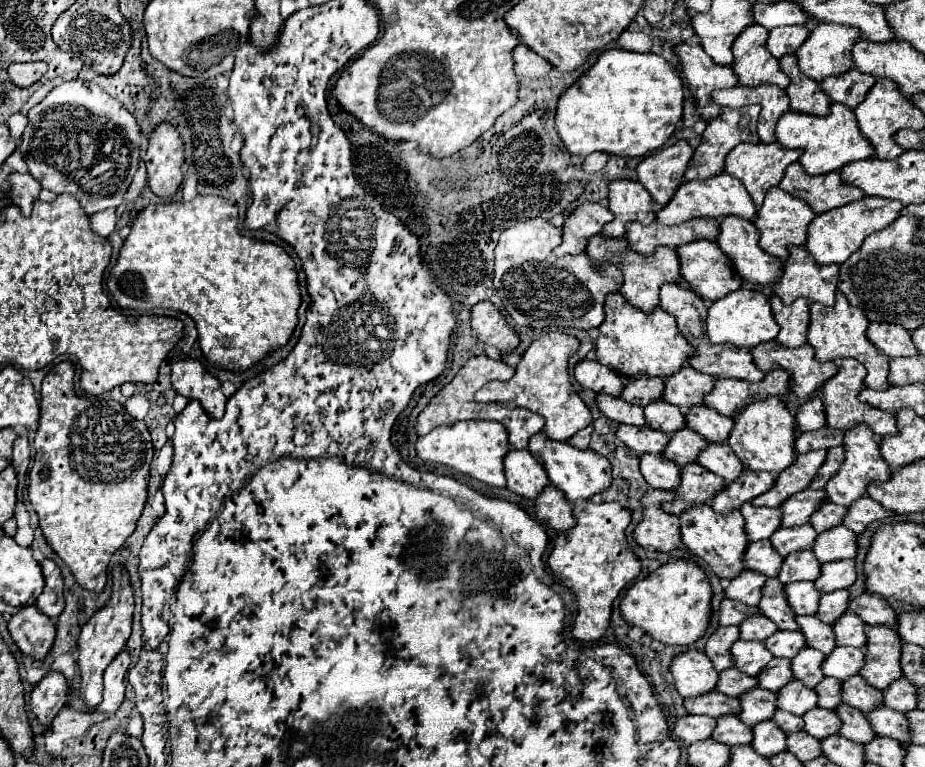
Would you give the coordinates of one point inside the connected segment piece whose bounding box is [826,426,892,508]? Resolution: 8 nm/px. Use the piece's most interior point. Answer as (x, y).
(863, 464)

